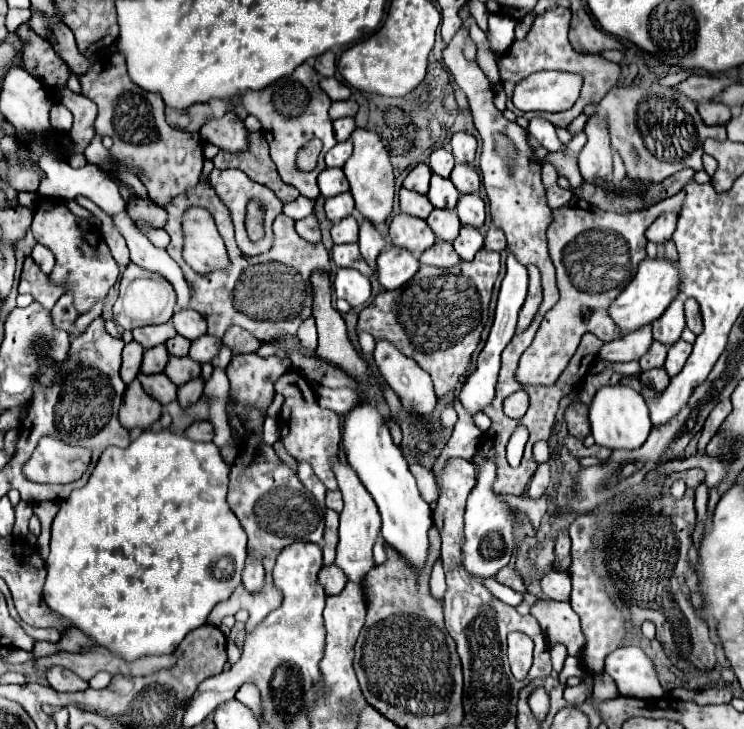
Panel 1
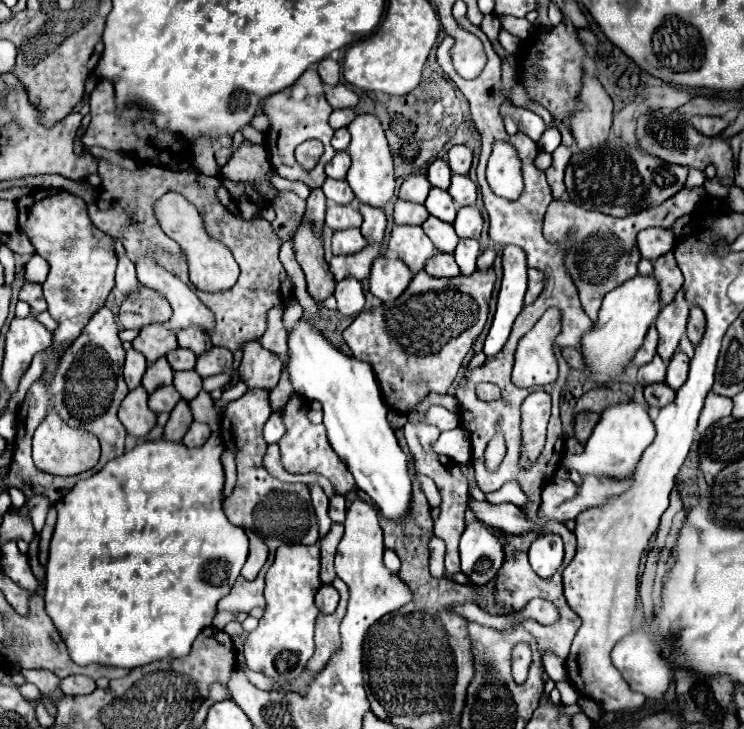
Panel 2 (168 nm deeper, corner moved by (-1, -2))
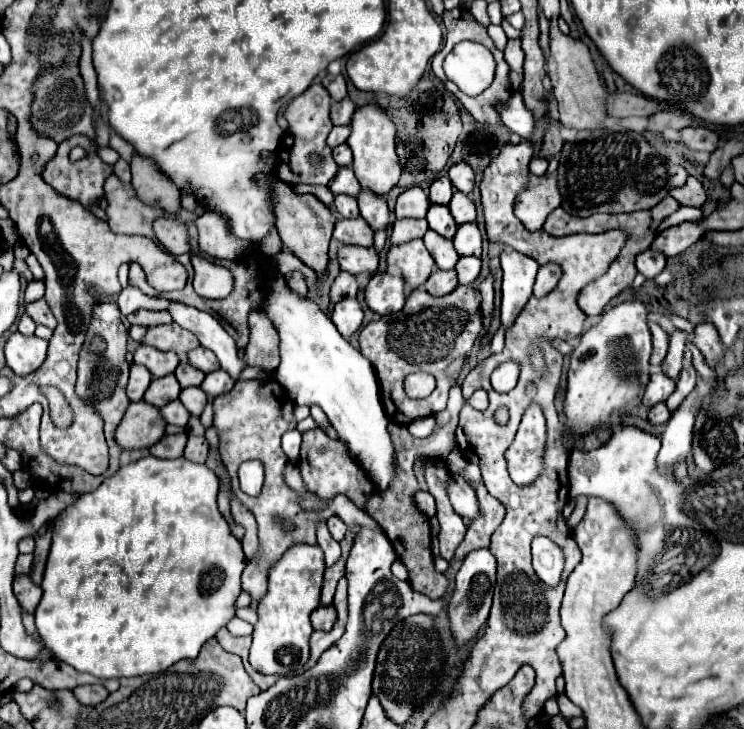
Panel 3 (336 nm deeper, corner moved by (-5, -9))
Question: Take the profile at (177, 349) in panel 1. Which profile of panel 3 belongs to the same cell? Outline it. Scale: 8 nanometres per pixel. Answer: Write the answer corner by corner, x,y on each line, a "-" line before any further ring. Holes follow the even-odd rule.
180,364
178,368
176,368
176,378
178,378
178,382
180,382
180,386
182,388
188,388
188,386
200,386
200,382
204,380
204,372
202,370
198,370
198,368
194,368
192,364

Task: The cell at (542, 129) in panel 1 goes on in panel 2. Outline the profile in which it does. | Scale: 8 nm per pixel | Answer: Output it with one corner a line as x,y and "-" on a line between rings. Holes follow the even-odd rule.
504,103
504,105
500,107
500,111
502,111
504,117
514,119
516,125
518,125
518,131
524,133
524,135
528,135
528,137
534,139
534,141
538,141
540,135
544,133
544,129
546,129
546,123
542,121
542,117
538,117
536,113
532,113
532,111
528,111
528,109
516,107
514,103

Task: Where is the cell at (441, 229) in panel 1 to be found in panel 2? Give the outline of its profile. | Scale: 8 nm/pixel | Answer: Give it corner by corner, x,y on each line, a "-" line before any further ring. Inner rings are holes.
430,217
424,221
422,229
440,253
454,253
458,245
458,235
454,233
454,227
450,223
440,223
440,219

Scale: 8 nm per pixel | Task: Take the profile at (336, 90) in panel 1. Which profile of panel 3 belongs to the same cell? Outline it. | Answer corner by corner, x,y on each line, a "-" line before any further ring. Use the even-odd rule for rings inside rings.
344,98
344,100
332,104
330,118
334,124
350,124
354,112
356,112
356,104
350,98

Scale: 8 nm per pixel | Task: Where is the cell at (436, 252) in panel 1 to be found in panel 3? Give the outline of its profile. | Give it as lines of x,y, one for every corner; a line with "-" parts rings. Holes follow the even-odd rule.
434,270
426,282
426,290
432,296
444,296
458,286
458,278
454,270

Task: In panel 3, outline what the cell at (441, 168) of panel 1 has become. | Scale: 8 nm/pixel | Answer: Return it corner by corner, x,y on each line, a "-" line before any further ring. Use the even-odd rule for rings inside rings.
440,176
430,186
430,202
434,204
448,204
452,198
452,182
448,176

